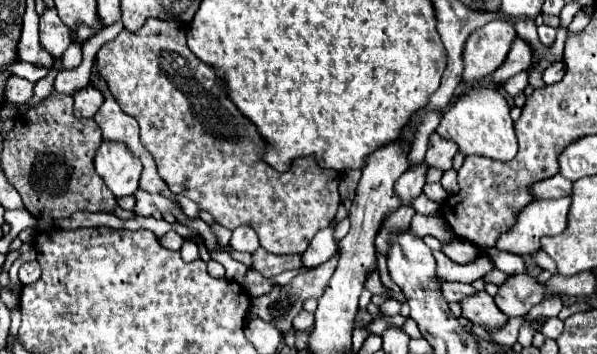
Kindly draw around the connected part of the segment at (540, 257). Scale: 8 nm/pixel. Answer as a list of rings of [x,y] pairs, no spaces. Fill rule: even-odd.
[[[539,249],[539,251],[535,251],[531,257],[533,257],[533,261],[535,261],[535,263],[537,263],[541,269],[547,269],[547,271],[551,271],[551,273],[557,273],[555,263],[551,261],[551,257],[549,257],[547,253],[543,253],[541,249]]]

